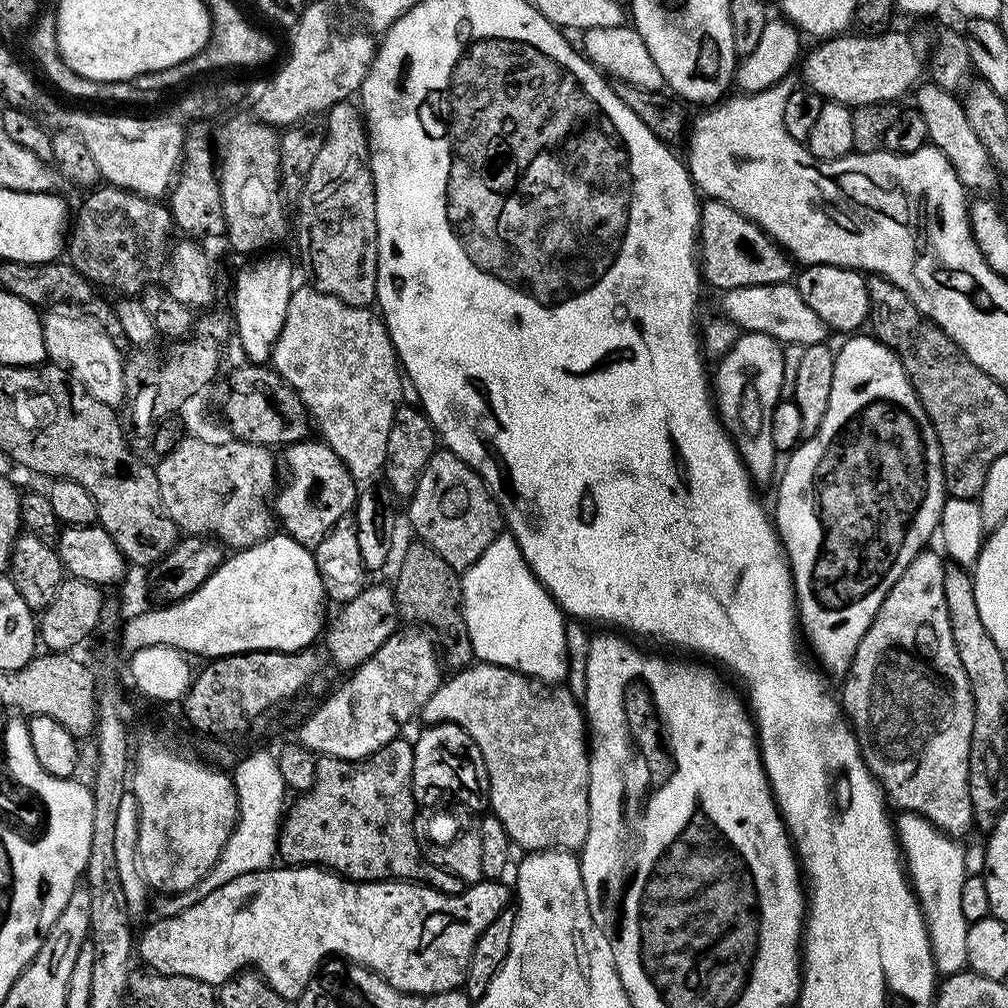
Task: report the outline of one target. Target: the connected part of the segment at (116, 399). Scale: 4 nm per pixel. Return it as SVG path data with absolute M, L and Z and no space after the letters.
M68 310L72 312L44 312L42 319L44 321L44 341L48 351L48 360L57 364L69 373L75 383L81 384L89 394L98 398L98 402L106 402L106 406L119 409L120 403L126 400L124 381L125 357L120 357L120 348L117 341L107 330L101 326L99 320L85 314L80 310Z

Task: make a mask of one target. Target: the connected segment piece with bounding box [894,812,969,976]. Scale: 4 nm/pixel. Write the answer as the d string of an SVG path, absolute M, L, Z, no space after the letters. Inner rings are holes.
M900 812L895 821L896 839L900 845L902 859L916 900L920 903L920 910L924 913L924 925L928 928L928 940L932 944L932 961L936 964L937 973L944 976L953 976L956 972L963 972L968 968L966 954L966 938L968 926L966 917L962 915L961 895L962 882L966 875L964 869L964 848L959 839L953 838L946 832L935 828L924 816L917 812Z

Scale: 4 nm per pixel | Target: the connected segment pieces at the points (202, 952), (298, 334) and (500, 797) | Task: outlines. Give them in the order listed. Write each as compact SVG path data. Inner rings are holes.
M269 866L267 868L258 868L254 872L240 872L226 882L226 886L215 886L212 892L205 894L201 900L193 902L189 908L184 908L181 912L176 912L173 916L164 916L161 920L156 920L144 933L138 936L138 960L141 960L145 969L153 972L161 972L167 976L185 976L201 980L213 986L219 986L227 982L231 976L236 976L239 972L249 968L260 973L264 981L274 990L278 990L280 997L285 1002L295 1002L306 990L306 986L312 981L318 969L329 958L343 958L351 960L354 964L363 964L364 967L376 972L390 986L394 986L399 992L411 992L421 998L441 992L442 990L454 990L463 985L466 974L468 973L468 963L472 957L472 951L476 945L476 940L502 914L504 908L509 907L510 888L504 885L500 880L483 879L479 884L473 884L465 887L462 894L457 896L447 896L438 890L427 887L419 882L405 882L403 880L369 880L361 882L359 880L345 880L344 877L336 875L335 872L328 871L327 868L318 868L315 866Z
M296 286L292 291L292 297L287 307L285 325L282 326L281 333L278 334L276 344L272 348L270 364L271 367L275 368L279 376L299 394L301 402L308 410L308 415L315 431L316 428L320 431L318 433L319 439L323 443L328 444L330 450L334 450L334 454L338 454L338 458L342 458L342 462L348 467L350 474L357 482L364 482L364 480L370 479L375 472L377 475L383 469L384 459L386 458L386 438L390 438L390 430L394 422L396 409L402 404L402 393L400 390L402 369L398 363L396 348L392 345L392 339L388 337L388 329L385 328L383 319L371 307L355 308L330 294L320 291L315 286L309 286L309 288Z
M473 663L467 668L461 668L451 673L452 677L445 679L430 694L430 698L422 709L423 723L429 724L457 724L482 750L482 758L486 762L486 774L488 775L488 802L491 815L497 816L506 830L509 840L517 849L524 848L525 853L542 852L545 850L579 850L584 847L586 834L590 830L590 802L588 801L588 754L590 751L589 741L586 739L586 717L581 701L564 686L537 687L529 677L521 672L515 672L509 668L503 668L497 664Z

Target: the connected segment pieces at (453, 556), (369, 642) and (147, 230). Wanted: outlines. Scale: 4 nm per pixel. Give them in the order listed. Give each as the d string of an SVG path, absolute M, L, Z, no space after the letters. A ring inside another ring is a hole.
M437 450L426 462L418 490L406 508L413 530L420 535L417 537L457 570L476 564L486 554L486 546L502 535L502 513L492 491L466 461L447 450Z
M369 583L353 600L339 609L340 613L327 625L322 643L328 647L328 656L340 668L355 670L376 653L378 646L392 637L398 628L398 616L394 592L384 584Z
M96 186L87 193L88 196L80 204L80 209L75 209L74 219L70 224L70 235L66 240L66 260L67 263L73 264L84 279L91 282L94 286L99 286L101 289L116 287L120 294L140 294L144 287L147 286L151 280L161 279L162 269L169 263L170 260L170 241L173 239L172 232L174 233L174 225L172 223L172 213L168 211L167 203L161 202L159 199L151 196L139 196L137 192L129 192L127 188L114 188L111 186Z

